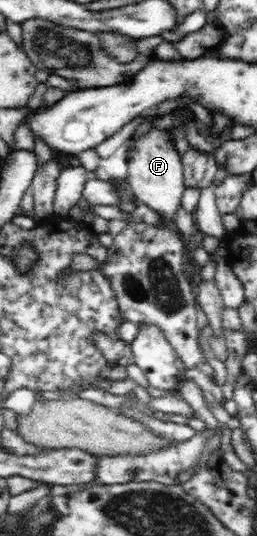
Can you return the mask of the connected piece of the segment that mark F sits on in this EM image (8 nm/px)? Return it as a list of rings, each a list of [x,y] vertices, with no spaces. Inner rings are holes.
[[[148,130],[133,142],[132,153],[127,159],[128,182],[136,201],[158,212],[164,221],[174,219],[174,214],[181,206],[183,191],[187,188],[181,157],[175,143],[163,130]]]

